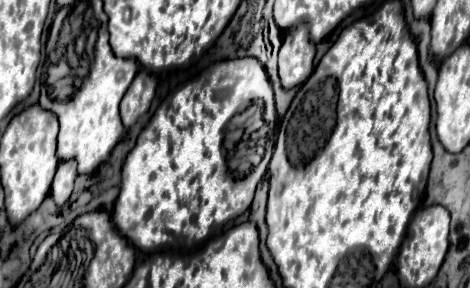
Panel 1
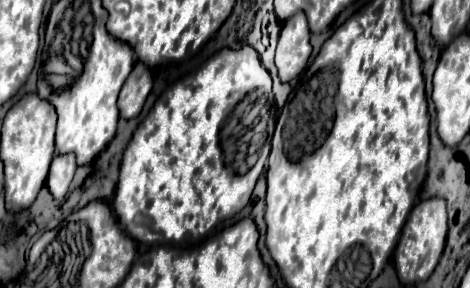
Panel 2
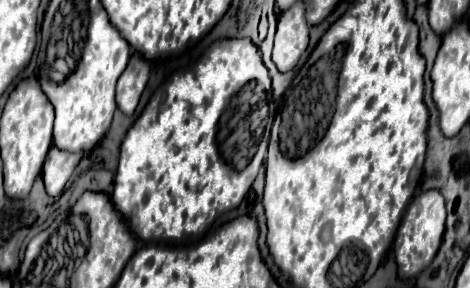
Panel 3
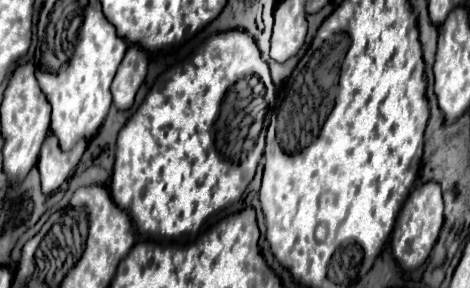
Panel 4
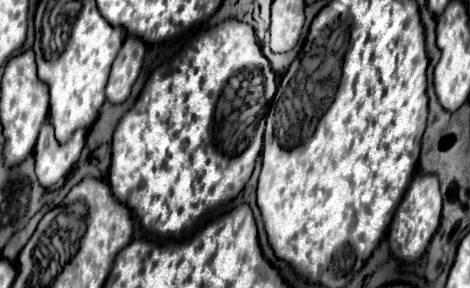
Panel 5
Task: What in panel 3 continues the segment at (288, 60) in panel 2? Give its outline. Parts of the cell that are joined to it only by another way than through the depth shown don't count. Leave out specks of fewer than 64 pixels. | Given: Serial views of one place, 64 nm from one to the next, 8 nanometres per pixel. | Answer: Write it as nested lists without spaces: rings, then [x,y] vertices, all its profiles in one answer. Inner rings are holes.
[[[292,4],[292,8],[278,14],[272,60],[280,72],[288,72],[296,66],[306,48],[308,22],[304,18],[304,4]]]

